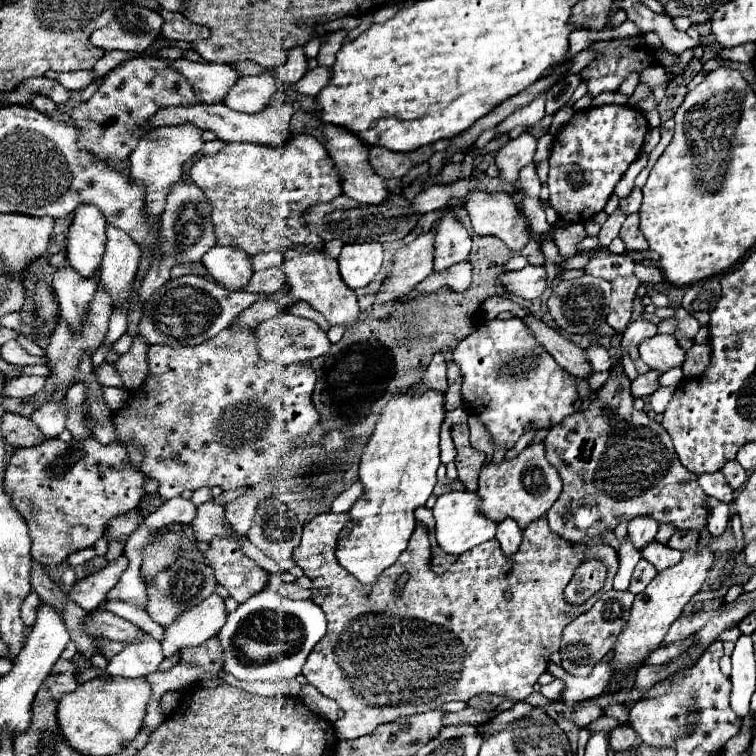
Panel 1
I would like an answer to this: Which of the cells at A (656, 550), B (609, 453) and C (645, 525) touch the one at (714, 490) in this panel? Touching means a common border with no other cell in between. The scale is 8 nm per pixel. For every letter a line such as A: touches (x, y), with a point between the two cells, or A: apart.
A: apart
B: touches (701, 487)
C: apart

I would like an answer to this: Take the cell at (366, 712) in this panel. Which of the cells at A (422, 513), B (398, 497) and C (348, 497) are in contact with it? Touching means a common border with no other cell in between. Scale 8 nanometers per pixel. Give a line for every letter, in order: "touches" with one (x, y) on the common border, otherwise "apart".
A: touches (423, 525)
B: touches (354, 575)
C: touches (338, 512)

